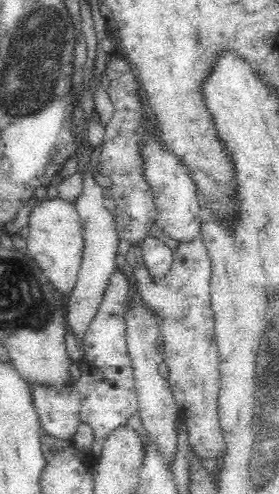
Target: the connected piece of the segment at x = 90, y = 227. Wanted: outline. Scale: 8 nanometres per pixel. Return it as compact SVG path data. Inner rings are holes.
M92 166L83 170L83 190L74 203L82 224L84 249L78 281L69 295L65 307L67 309L66 319L71 333L80 343L82 343L86 329L96 315L100 303L102 303L111 273L117 270L118 259L119 235L115 228L114 216L110 214L108 209L104 208L107 191L95 181L94 175L95 171Z

